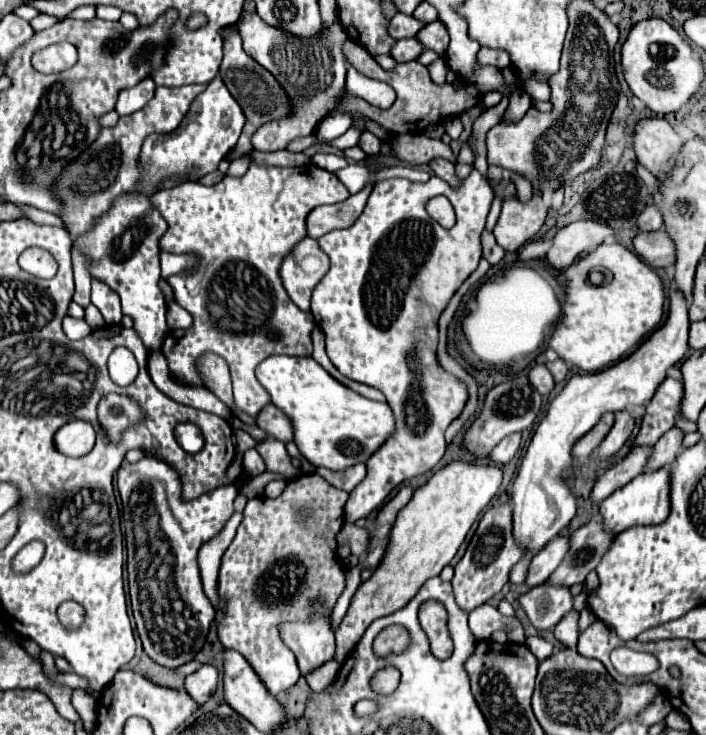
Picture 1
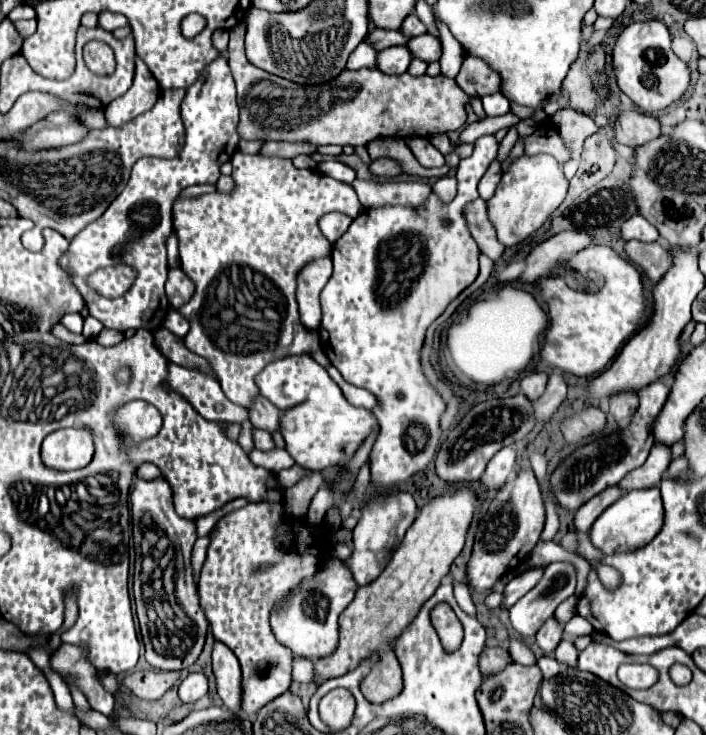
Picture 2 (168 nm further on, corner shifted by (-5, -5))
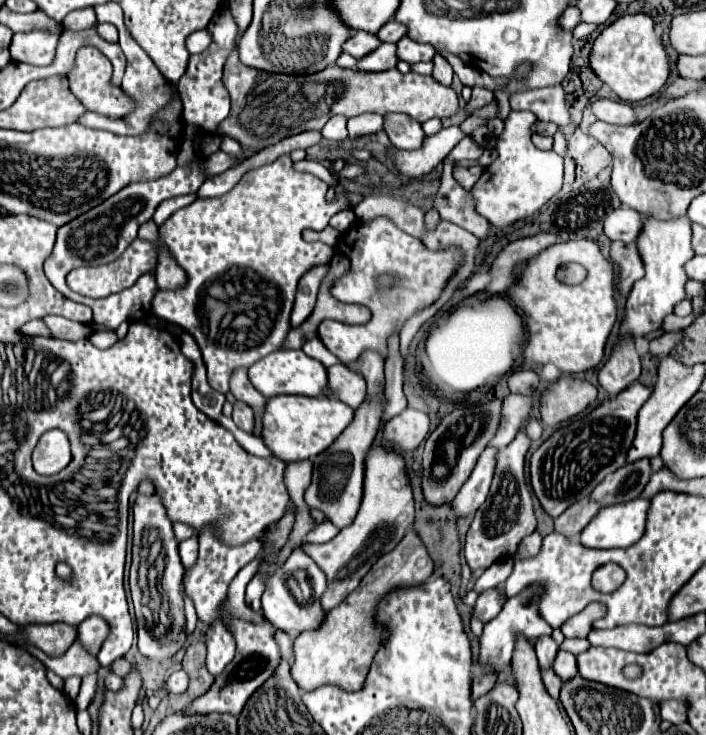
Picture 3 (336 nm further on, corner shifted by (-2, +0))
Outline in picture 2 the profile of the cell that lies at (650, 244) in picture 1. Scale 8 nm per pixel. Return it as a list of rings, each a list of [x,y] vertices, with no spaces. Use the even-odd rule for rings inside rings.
[[[631,240],[625,244],[625,254],[653,282],[659,282],[671,264],[669,250],[657,242],[643,244],[643,242]]]

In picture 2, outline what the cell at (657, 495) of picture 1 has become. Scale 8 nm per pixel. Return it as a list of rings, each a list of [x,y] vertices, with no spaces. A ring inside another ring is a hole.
[[[647,488],[647,490],[635,490],[625,496],[621,496],[611,508],[603,512],[591,526],[589,538],[595,548],[599,548],[603,554],[615,554],[615,552],[627,552],[637,550],[645,546],[649,540],[653,540],[663,526],[663,504],[659,496],[659,488]]]

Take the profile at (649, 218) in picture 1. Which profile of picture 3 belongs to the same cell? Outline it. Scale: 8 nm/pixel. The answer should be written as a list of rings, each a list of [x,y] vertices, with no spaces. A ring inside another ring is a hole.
[[[620,207],[608,215],[608,219],[604,223],[604,233],[612,241],[620,239],[624,243],[632,243],[640,237],[642,225],[644,225],[644,217],[638,211],[630,209],[630,207]]]

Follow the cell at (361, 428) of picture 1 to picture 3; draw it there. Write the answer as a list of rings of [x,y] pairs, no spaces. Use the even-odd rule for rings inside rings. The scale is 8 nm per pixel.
[[[278,349],[256,361],[248,369],[248,377],[252,385],[268,399],[262,439],[270,447],[274,457],[286,463],[320,455],[354,419],[352,407],[336,397],[323,395],[324,389],[328,387],[326,367],[320,361],[310,359],[304,351]]]

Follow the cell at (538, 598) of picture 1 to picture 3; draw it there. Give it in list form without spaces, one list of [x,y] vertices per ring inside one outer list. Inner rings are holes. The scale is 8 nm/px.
[[[548,635],[538,637],[534,649],[536,649],[536,655],[538,655],[540,667],[552,667],[552,661],[554,661],[554,657],[556,657],[556,653],[558,653],[556,641],[554,641],[552,637],[548,637]]]

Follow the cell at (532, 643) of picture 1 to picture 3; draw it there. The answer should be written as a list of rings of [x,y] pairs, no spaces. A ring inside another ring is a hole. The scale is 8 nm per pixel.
[[[542,669],[542,681],[544,681],[548,693],[550,693],[554,699],[558,699],[558,691],[560,691],[562,681],[560,681],[560,677],[554,673],[554,669],[548,669],[548,671]]]

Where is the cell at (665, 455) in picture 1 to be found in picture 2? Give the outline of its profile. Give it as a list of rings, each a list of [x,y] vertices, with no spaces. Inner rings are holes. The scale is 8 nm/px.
[[[655,444],[647,456],[647,462],[643,466],[635,468],[635,472],[629,472],[617,486],[623,490],[623,494],[631,492],[631,490],[659,486],[669,462],[671,462],[669,448],[663,444]]]

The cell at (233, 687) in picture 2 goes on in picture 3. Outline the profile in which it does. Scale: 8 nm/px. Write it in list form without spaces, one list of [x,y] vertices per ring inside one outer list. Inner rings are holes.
[[[214,623],[206,633],[206,645],[208,645],[206,667],[210,675],[216,677],[234,659],[234,637],[224,623]]]

